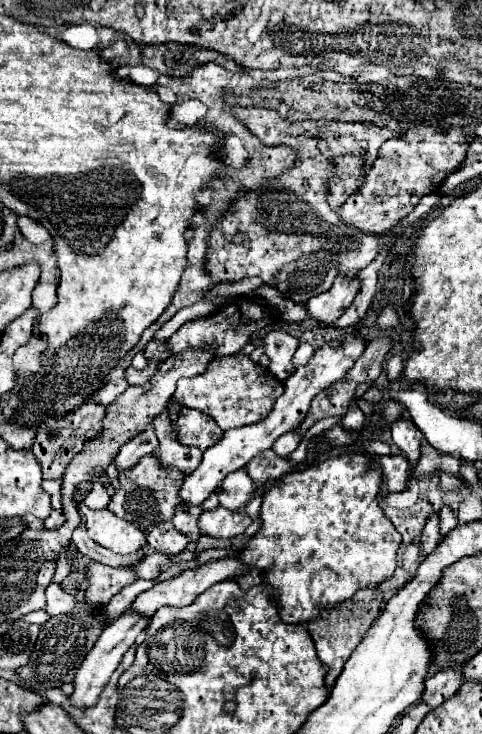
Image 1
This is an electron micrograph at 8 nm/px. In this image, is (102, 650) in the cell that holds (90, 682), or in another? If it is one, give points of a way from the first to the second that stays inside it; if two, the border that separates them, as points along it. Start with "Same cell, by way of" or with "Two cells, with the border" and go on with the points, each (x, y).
Same cell, by way of (91, 666)

